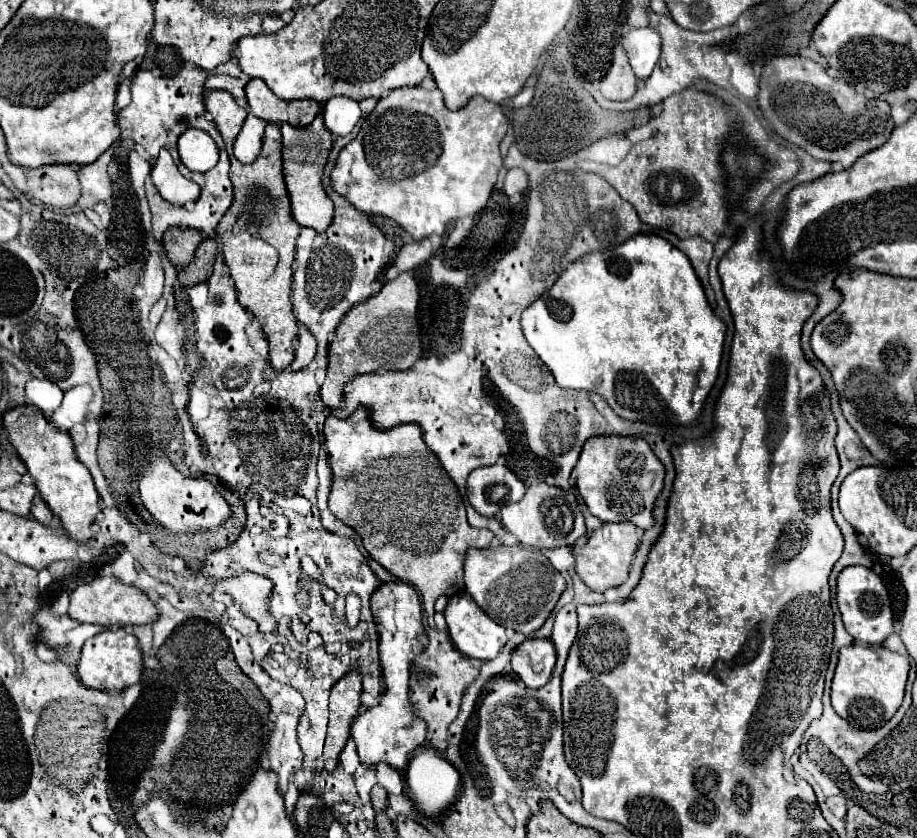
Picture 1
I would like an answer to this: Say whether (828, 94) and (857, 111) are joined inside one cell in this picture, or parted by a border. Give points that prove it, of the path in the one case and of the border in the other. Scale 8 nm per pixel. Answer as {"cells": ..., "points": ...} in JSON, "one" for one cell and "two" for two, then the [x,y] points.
{"cells":"one","points":[[839,97]]}

